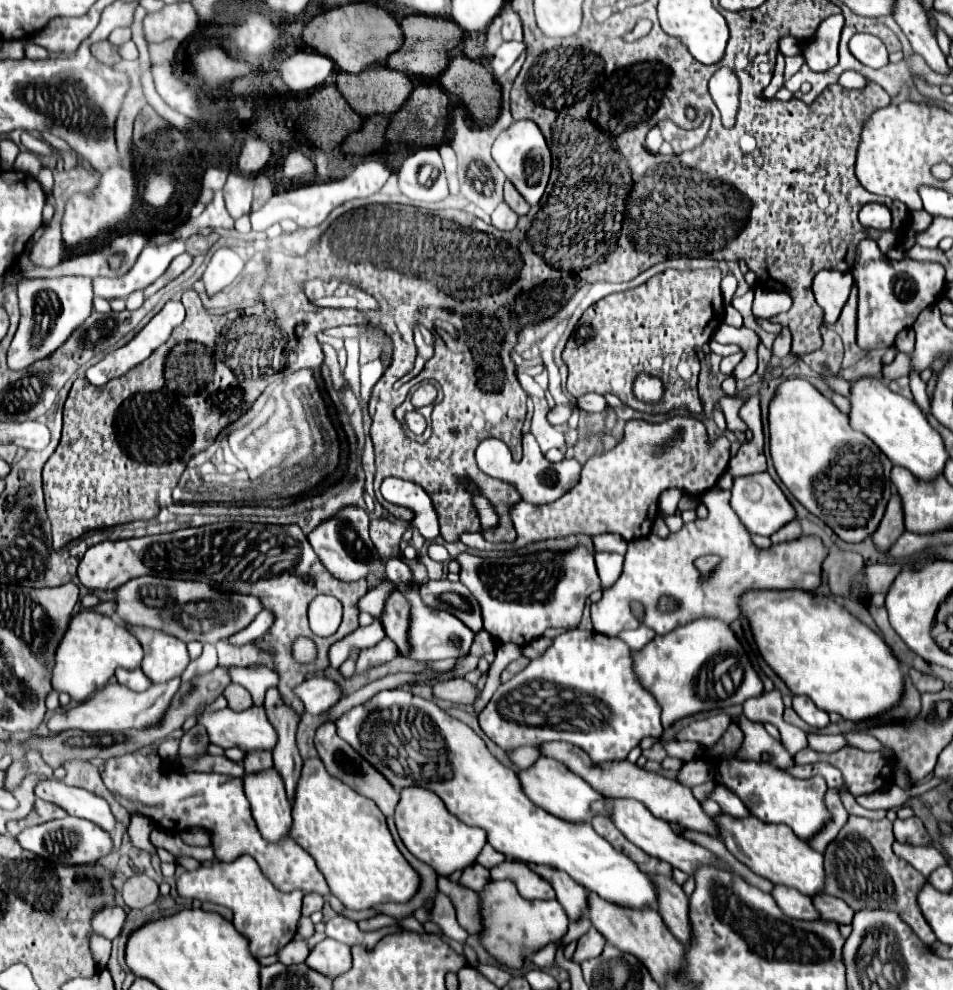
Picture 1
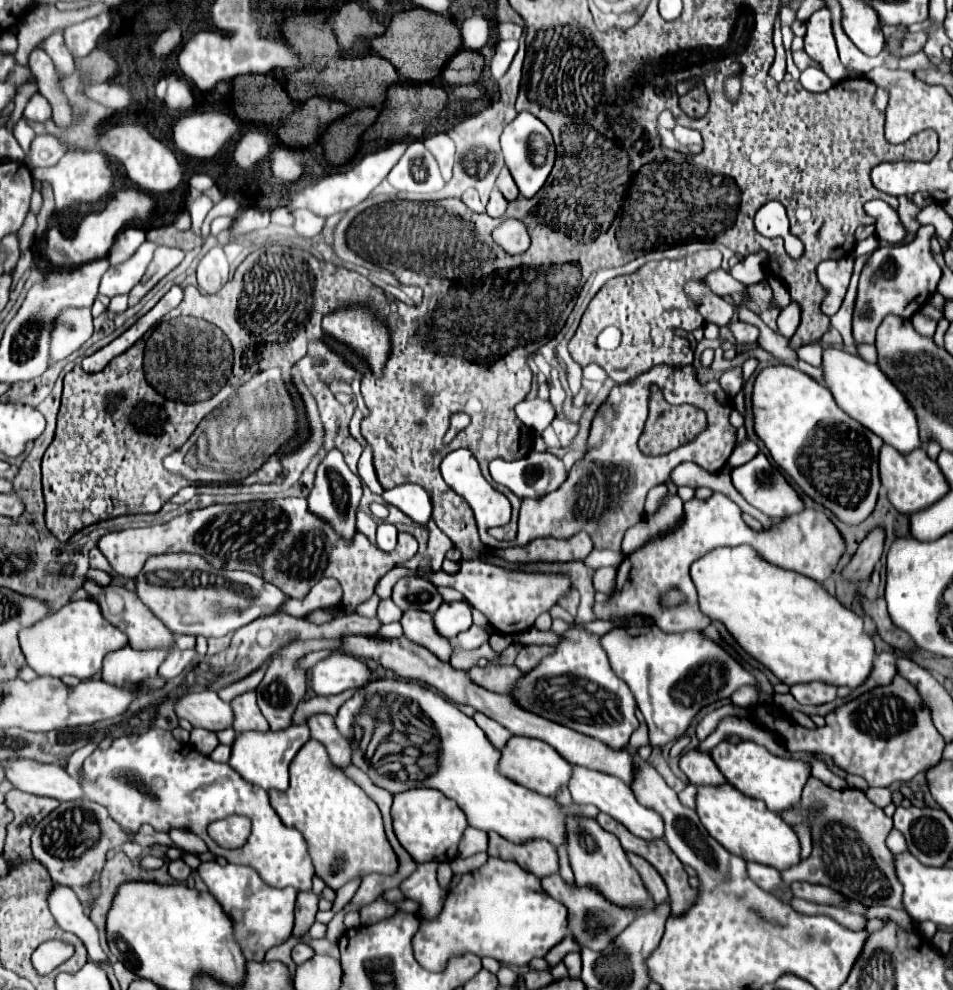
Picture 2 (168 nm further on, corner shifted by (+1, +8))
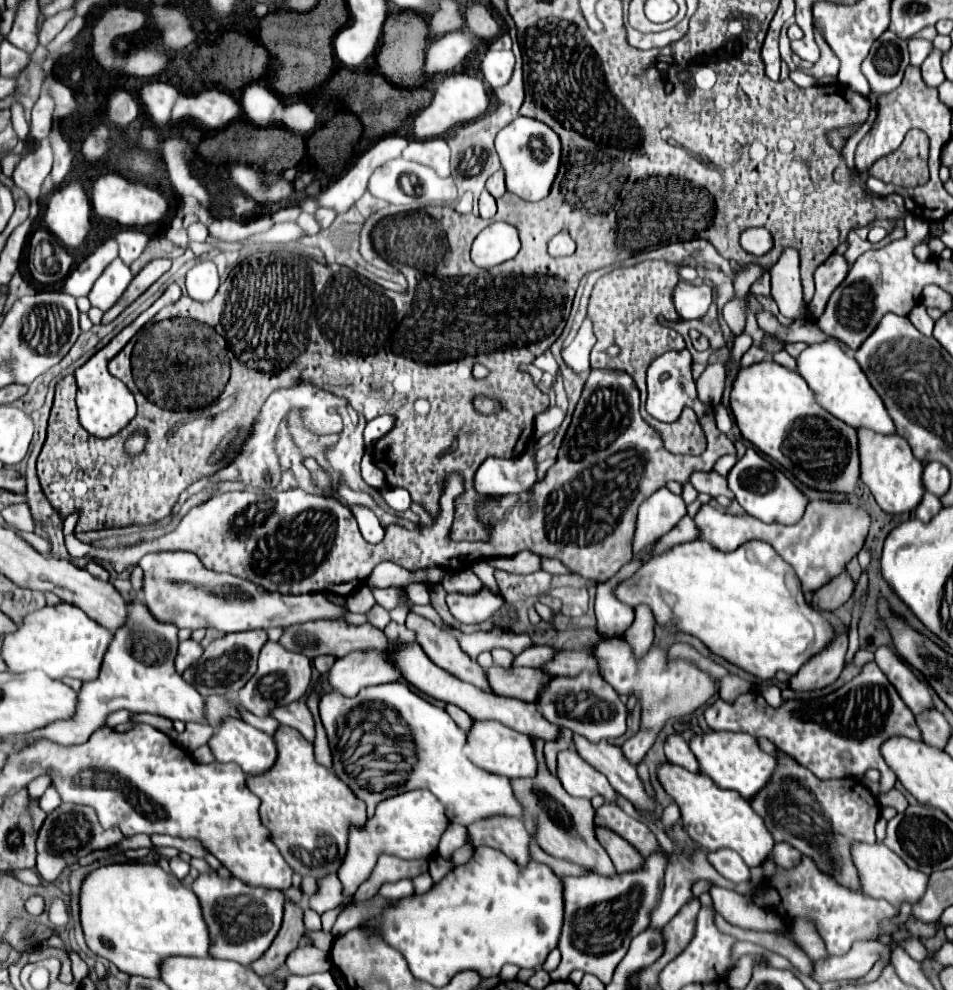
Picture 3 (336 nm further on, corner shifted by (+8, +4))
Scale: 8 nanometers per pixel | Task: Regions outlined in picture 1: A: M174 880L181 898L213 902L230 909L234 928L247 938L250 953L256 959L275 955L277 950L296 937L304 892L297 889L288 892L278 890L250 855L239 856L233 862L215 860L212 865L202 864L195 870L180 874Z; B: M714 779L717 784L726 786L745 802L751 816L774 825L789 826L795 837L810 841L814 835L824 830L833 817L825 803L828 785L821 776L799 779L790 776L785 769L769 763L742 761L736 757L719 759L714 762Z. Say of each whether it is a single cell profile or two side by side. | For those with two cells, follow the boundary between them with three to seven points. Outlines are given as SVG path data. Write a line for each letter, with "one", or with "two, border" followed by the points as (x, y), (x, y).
A: one
B: one

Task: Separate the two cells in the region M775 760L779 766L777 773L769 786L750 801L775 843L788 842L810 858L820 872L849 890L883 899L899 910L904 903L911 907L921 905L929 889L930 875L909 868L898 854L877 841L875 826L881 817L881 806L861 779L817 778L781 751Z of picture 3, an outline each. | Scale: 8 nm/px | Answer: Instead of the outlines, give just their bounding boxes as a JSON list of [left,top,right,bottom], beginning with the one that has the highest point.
[[750,751,881,894],[851,841,930,909]]

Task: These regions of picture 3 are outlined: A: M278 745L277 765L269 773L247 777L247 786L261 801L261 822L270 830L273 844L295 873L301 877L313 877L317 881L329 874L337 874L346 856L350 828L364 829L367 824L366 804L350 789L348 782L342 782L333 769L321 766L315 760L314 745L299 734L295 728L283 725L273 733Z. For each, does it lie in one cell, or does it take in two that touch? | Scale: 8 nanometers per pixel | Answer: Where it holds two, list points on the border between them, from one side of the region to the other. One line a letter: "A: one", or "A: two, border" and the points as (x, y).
A: one

